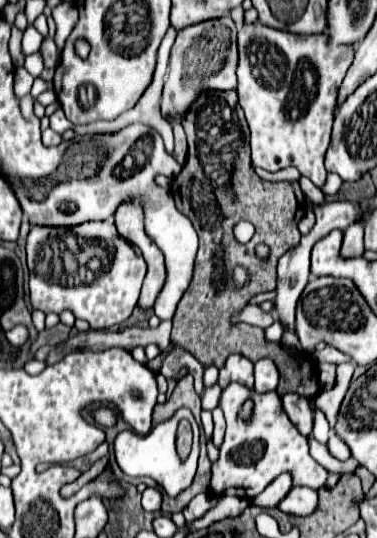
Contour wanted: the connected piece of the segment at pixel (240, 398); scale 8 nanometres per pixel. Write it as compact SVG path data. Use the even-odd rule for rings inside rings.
M232 382L222 390L218 406L222 408L226 418L226 434L220 446L218 460L212 464L210 494L230 494L252 500L282 472L292 472L294 486L310 486L314 490L324 486L328 470L308 454L306 436L302 436L292 426L292 422L288 422L288 416L284 414L280 406L280 396L276 392L252 394L246 386ZM248 398L254 400L252 416L250 420L240 420L240 408Z

